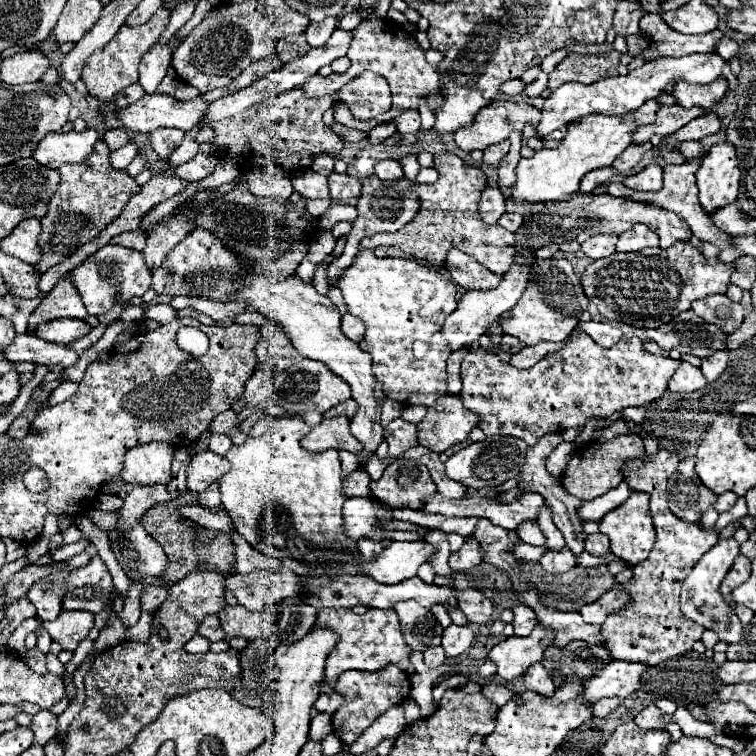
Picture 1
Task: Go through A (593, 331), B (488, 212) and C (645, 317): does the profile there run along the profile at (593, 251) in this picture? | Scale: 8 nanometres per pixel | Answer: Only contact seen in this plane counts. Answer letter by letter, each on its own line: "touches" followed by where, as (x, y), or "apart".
A: apart
B: apart
C: touches (605, 257)

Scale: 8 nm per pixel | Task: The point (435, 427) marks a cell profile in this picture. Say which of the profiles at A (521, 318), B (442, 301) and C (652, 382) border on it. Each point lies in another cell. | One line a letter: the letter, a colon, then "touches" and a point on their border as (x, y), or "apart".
A: apart
B: touches (436, 400)
C: touches (468, 409)

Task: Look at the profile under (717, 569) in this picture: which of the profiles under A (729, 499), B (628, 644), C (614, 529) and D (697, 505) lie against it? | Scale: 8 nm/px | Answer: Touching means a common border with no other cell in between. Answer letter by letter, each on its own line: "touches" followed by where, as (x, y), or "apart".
A: apart
B: touches (681, 589)
C: apart
D: apart

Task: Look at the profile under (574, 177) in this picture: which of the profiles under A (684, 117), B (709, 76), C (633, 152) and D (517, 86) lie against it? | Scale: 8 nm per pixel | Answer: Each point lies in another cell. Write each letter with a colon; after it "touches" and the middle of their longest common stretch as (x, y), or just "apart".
A: touches (644, 124)
B: touches (609, 114)
C: touches (620, 153)
D: apart

